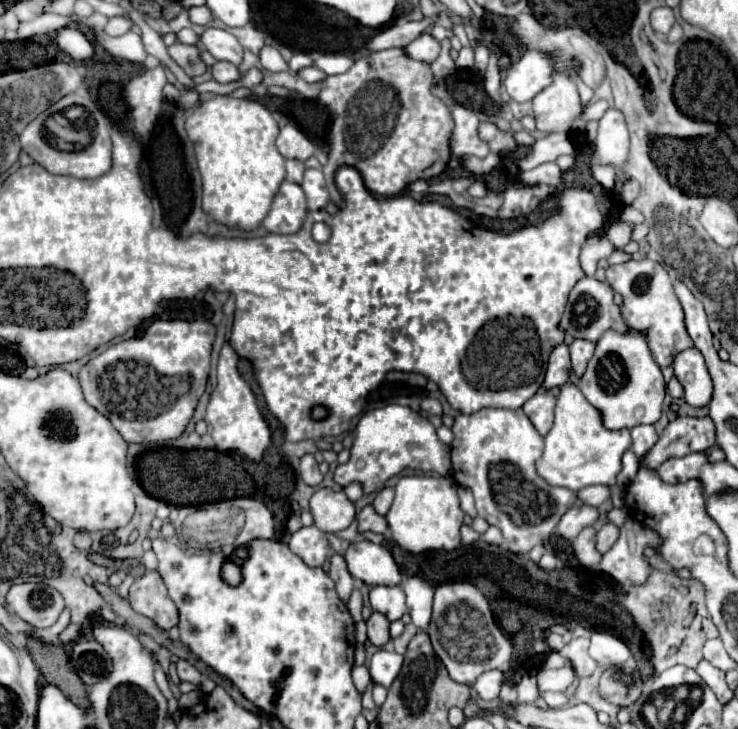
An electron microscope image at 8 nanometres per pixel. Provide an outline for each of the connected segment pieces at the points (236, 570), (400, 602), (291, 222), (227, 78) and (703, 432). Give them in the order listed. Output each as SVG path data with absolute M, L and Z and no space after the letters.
M229 560L229 562L223 564L221 576L223 576L223 580L225 580L227 584L231 584L231 586L241 584L241 580L243 580L243 578L241 578L241 568L239 568L239 564L235 564L233 560Z
M375 586L369 592L369 602L373 610L385 614L391 622L401 618L407 608L405 608L405 594L399 586Z
M285 180L273 198L271 212L263 220L263 228L275 234L293 234L301 228L307 214L305 192L299 184Z
M215 62L215 64L211 66L211 74L213 74L213 78L215 78L217 82L221 82L221 84L229 84L229 82L235 82L235 80L241 78L239 68L233 66L233 64L229 64L229 62Z
M709 416L705 418L675 418L669 422L657 444L641 456L641 464L657 470L667 458L703 452L715 444L715 426Z

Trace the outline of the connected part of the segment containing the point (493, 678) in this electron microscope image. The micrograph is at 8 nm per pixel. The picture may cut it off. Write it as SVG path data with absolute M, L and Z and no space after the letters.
M489 670L489 672L479 676L479 680L477 680L477 694L483 700L495 700L495 698L499 698L503 682L505 682L505 674L501 670Z

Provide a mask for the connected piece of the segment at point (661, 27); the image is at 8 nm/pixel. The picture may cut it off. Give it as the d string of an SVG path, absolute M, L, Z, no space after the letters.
M663 6L663 8L655 8L651 12L651 24L655 28L655 32L661 32L661 34L667 34L671 30L671 26L675 24L675 16L673 16L673 10Z

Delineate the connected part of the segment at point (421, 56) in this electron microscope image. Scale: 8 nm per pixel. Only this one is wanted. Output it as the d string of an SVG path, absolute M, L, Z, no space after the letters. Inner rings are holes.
M421 34L419 38L415 38L407 48L405 48L405 54L413 60L419 60L419 62L435 62L437 56L439 56L439 42L429 34Z

